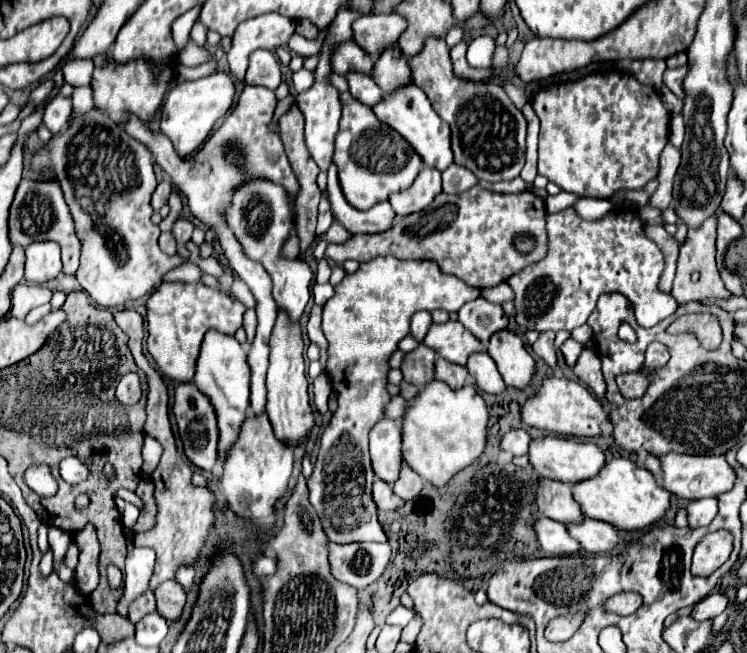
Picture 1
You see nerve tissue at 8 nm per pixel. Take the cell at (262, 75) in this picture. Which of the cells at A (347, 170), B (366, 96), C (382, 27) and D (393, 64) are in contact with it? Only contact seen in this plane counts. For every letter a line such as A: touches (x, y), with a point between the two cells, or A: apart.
A: apart
B: apart
C: apart
D: apart

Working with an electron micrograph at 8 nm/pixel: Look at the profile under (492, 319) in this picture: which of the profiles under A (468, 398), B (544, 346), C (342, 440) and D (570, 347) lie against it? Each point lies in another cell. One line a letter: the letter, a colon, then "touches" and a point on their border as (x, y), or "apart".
A: apart
B: apart
C: touches (467, 302)
D: apart

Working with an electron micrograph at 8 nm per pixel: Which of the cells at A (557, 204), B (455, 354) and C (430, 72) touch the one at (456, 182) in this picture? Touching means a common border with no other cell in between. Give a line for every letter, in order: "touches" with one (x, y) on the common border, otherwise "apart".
A: apart
B: apart
C: touches (469, 170)

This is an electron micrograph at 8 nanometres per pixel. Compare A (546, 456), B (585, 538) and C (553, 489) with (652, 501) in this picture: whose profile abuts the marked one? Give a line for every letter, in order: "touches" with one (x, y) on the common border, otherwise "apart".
A: touches (591, 477)
B: touches (602, 520)
C: touches (577, 502)

